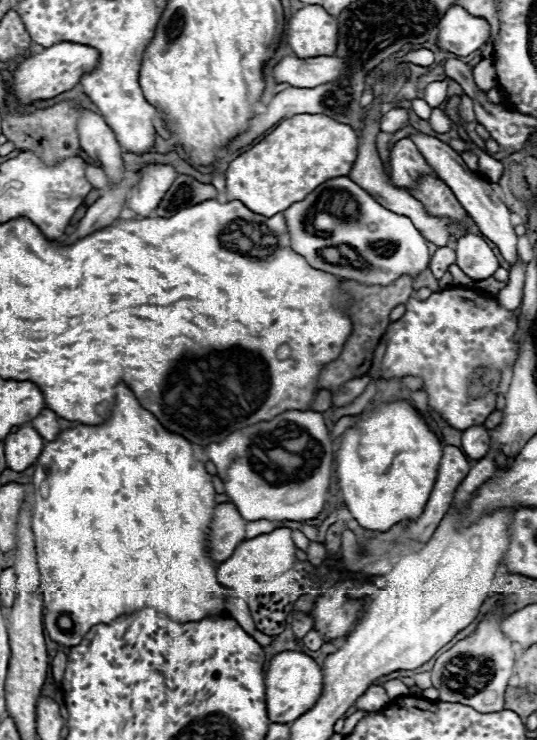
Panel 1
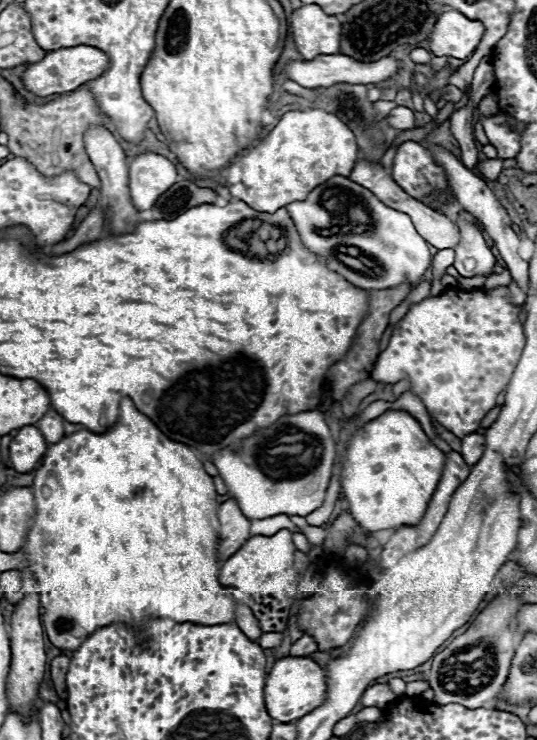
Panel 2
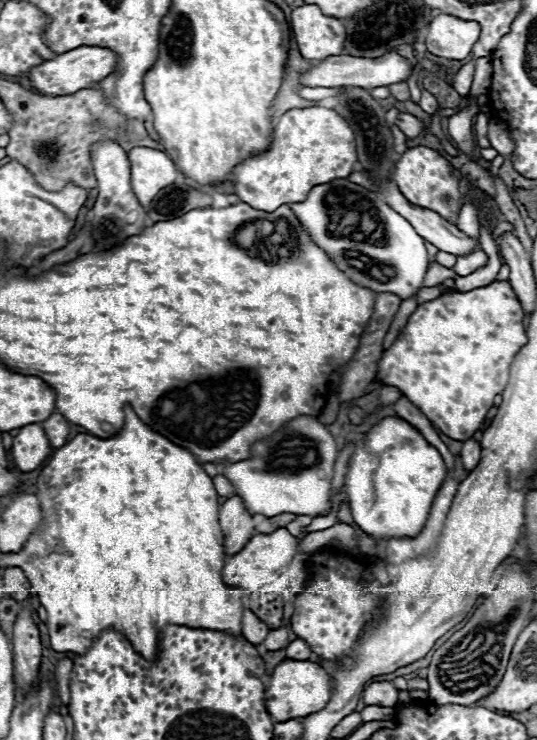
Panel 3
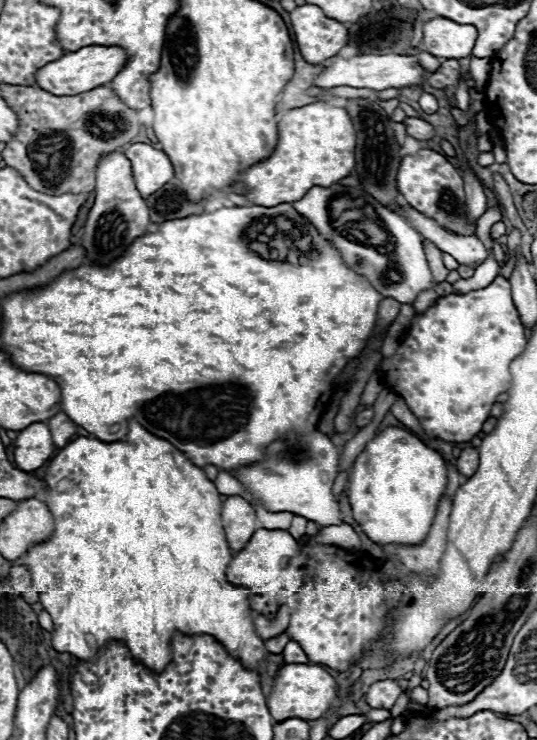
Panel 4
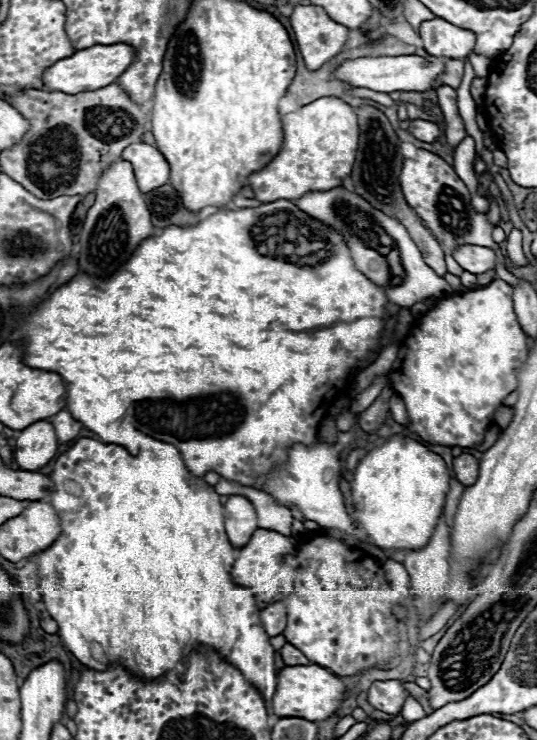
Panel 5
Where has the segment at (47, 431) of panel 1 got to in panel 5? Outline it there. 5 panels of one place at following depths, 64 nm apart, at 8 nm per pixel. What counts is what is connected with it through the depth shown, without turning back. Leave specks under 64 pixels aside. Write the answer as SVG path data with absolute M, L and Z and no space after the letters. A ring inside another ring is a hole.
M66 410L58 412L56 416L52 416L50 422L52 422L52 426L54 426L56 436L58 436L60 442L70 442L70 440L74 440L74 438L78 436L78 432L82 430L82 424L76 422Z

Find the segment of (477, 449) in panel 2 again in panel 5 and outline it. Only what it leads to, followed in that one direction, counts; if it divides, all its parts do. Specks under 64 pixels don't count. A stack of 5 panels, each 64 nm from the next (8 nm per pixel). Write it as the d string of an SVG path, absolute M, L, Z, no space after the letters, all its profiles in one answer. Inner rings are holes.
M460 454L454 458L454 474L464 486L474 484L478 476L478 460L472 454Z

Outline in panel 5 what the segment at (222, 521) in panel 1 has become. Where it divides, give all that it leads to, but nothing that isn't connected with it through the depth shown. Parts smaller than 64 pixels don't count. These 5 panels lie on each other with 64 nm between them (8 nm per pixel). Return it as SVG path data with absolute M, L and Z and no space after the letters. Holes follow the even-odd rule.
M230 496L224 504L224 522L226 522L226 534L234 548L242 548L254 530L258 530L256 524L256 512L248 498L244 496Z

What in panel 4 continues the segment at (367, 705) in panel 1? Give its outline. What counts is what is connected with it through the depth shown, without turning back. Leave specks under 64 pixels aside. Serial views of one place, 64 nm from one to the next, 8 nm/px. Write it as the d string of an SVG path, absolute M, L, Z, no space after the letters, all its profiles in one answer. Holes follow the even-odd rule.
M380 680L368 688L366 702L372 708L388 708L390 710L400 694L402 694L402 688L396 684L396 680Z

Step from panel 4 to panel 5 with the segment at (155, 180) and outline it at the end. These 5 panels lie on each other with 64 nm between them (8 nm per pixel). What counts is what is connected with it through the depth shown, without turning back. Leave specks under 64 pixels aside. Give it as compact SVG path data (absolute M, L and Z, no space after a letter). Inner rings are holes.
M138 142L134 146L128 146L122 152L122 158L132 162L134 174L138 180L140 192L150 192L154 188L160 188L170 180L170 166L162 152L150 144Z

